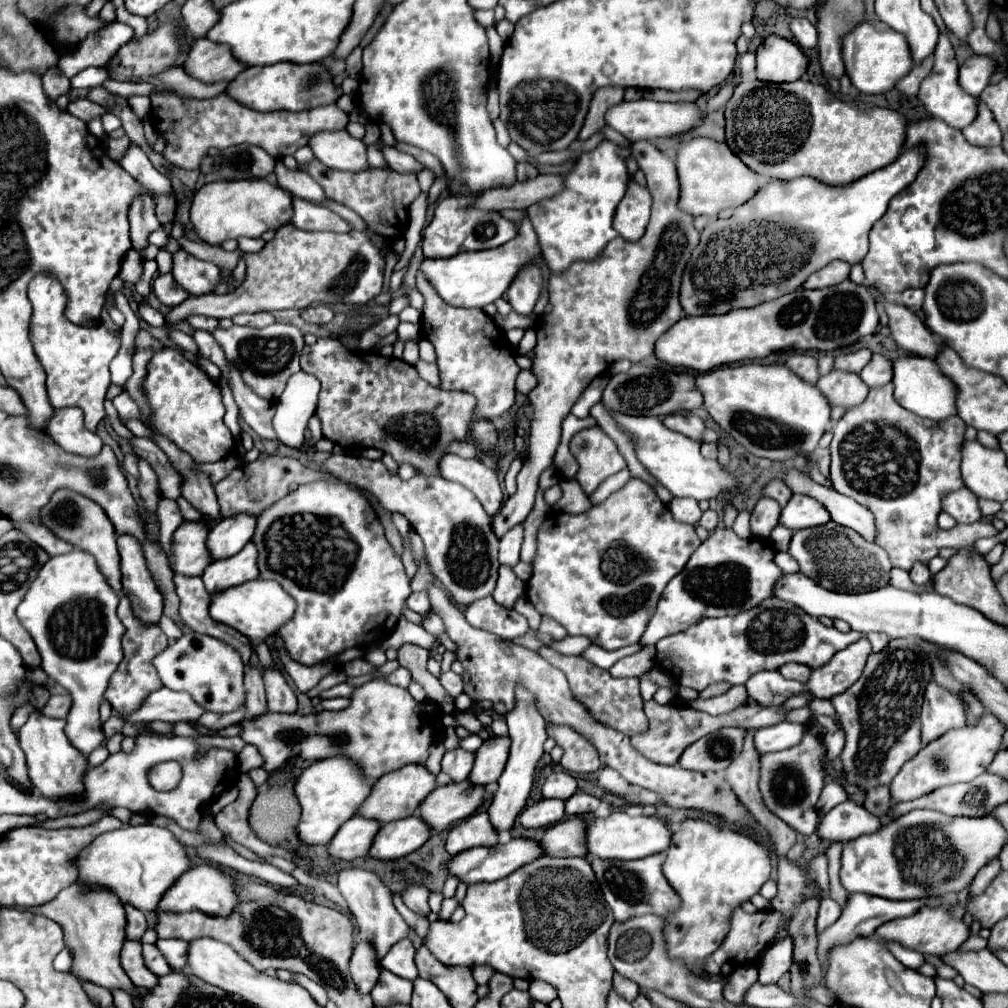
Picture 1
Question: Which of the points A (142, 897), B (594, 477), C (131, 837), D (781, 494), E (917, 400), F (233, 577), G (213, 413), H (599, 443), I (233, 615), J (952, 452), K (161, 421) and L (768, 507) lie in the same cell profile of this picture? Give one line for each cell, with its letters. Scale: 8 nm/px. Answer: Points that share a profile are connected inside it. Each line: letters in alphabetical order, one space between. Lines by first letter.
A C
B H
D
E
F
G K
I
J
L

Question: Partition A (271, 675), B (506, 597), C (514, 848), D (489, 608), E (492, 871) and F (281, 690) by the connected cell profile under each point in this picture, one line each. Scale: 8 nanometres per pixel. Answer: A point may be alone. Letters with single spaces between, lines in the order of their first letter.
A F
B
C E
D

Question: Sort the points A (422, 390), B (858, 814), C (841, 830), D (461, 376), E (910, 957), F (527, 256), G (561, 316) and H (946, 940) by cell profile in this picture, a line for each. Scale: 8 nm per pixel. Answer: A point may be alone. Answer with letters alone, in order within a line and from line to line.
A
B C
D
E
F
G
H

